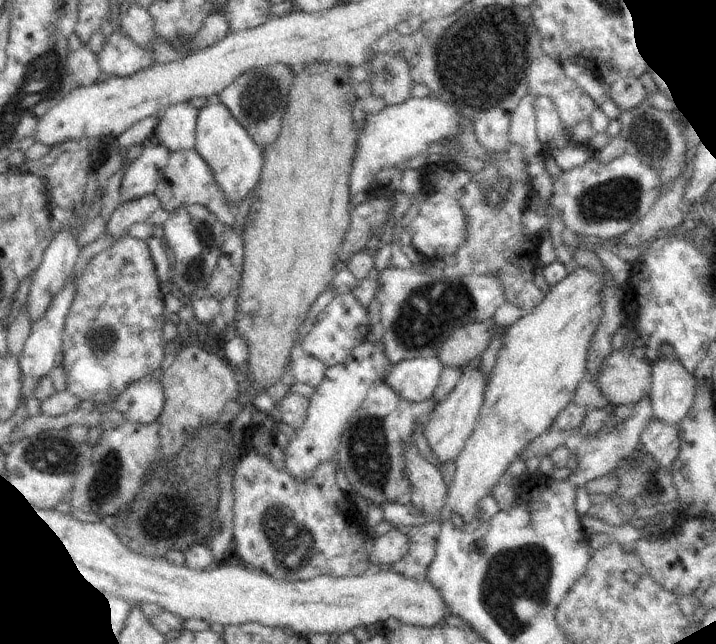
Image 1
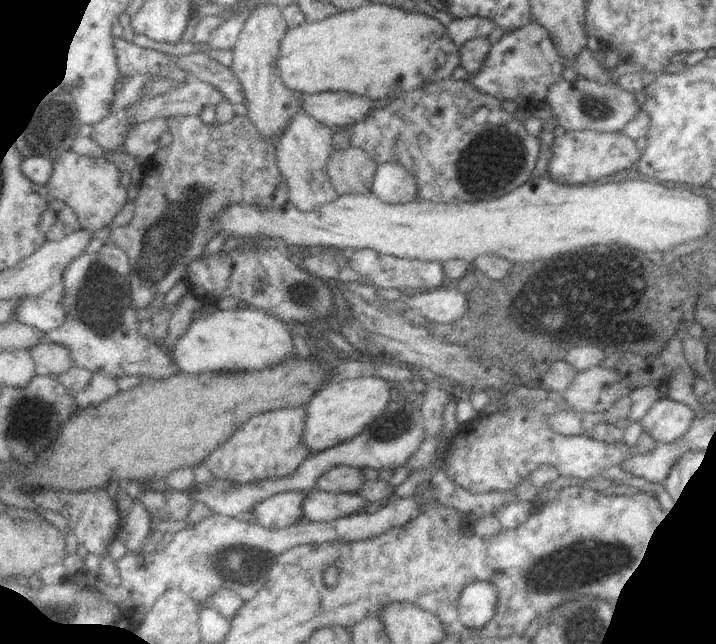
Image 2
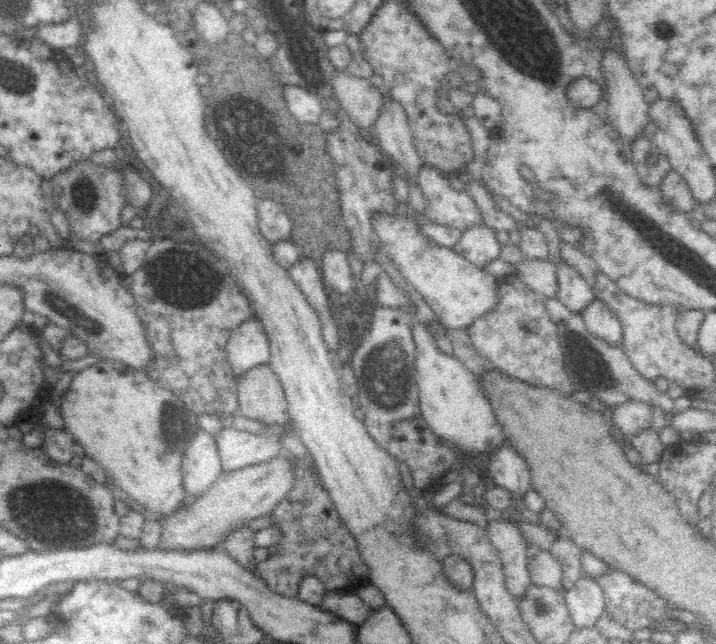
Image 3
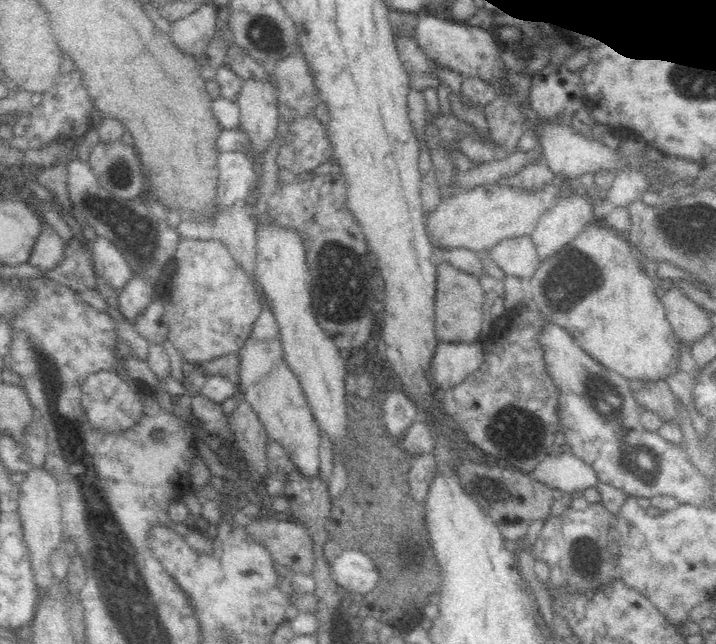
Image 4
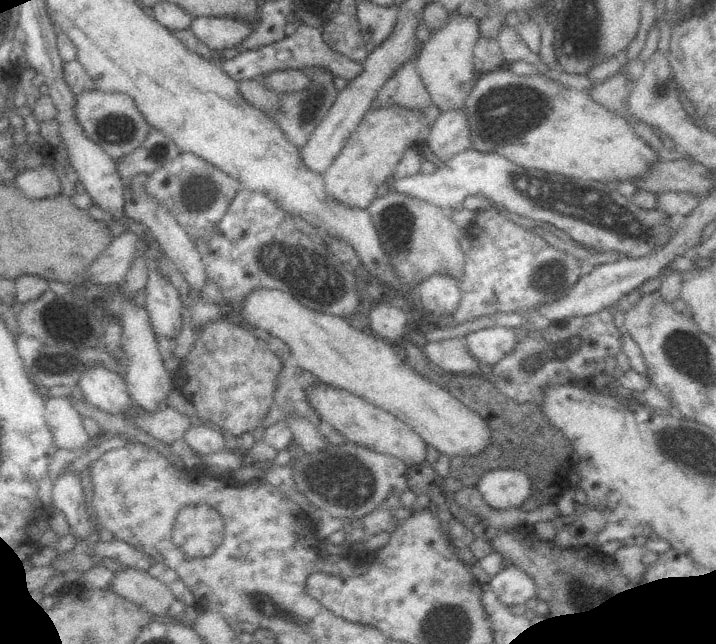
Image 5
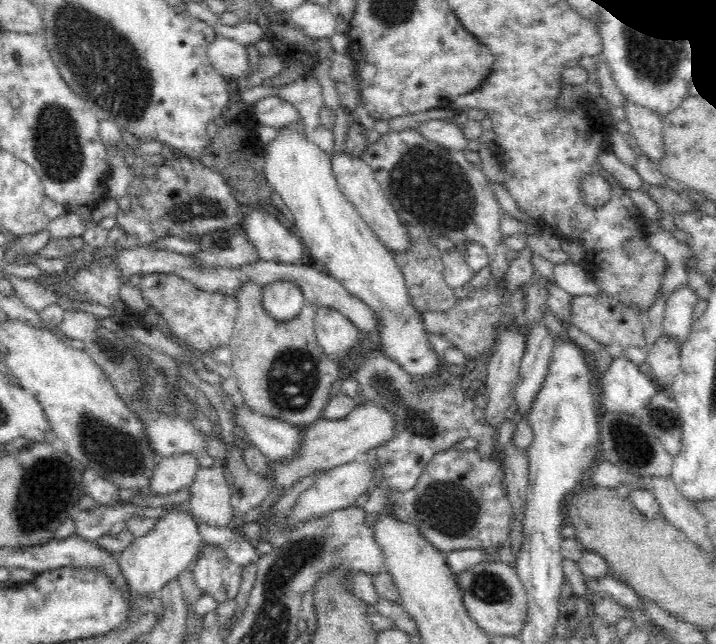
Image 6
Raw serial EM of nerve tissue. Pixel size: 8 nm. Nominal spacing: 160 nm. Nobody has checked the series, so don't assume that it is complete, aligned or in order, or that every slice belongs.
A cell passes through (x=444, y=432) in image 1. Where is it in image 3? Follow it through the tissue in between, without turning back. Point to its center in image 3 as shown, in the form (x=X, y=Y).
(x=201, y=467)

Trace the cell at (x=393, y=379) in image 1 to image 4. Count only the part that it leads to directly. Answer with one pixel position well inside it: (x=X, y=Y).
(x=452, y=362)

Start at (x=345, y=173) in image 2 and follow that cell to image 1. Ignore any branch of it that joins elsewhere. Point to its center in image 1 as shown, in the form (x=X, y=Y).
(x=463, y=345)

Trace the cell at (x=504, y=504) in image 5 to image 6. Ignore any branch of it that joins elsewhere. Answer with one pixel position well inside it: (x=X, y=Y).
(x=271, y=111)

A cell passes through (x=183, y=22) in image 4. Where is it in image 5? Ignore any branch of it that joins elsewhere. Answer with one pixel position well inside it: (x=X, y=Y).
(x=41, y=183)

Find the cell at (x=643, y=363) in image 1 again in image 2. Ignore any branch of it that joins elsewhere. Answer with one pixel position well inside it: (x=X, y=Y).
(x=271, y=106)

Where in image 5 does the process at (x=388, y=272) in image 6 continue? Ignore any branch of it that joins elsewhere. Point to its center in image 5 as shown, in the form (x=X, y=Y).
(x=324, y=344)

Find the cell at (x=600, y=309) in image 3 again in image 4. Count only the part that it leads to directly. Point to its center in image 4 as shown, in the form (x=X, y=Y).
(x=108, y=261)

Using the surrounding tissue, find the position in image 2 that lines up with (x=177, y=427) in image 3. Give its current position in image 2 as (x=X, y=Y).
(x=360, y=87)

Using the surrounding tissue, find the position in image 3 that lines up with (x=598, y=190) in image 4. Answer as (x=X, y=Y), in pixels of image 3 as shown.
(x=159, y=537)

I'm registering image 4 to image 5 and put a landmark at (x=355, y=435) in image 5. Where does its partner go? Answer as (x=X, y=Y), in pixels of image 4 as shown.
(x=279, y=434)

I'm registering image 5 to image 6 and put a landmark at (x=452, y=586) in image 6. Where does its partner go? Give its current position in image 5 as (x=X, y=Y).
(x=168, y=116)

